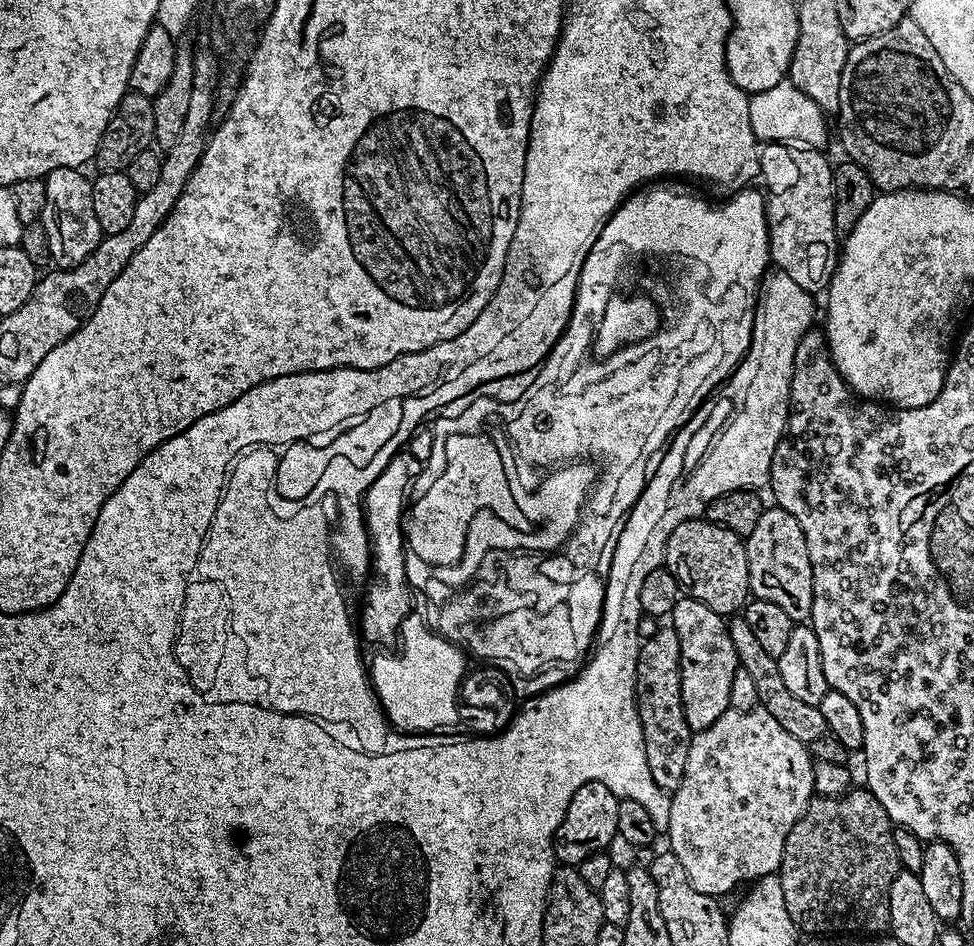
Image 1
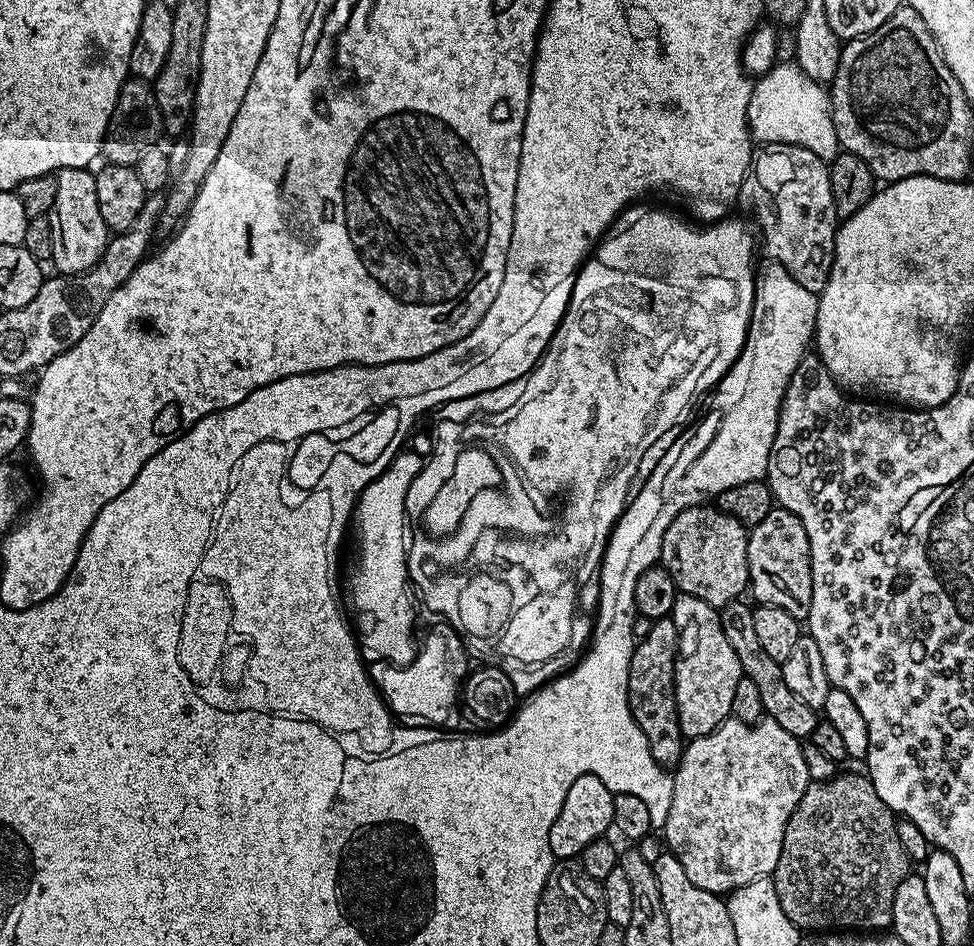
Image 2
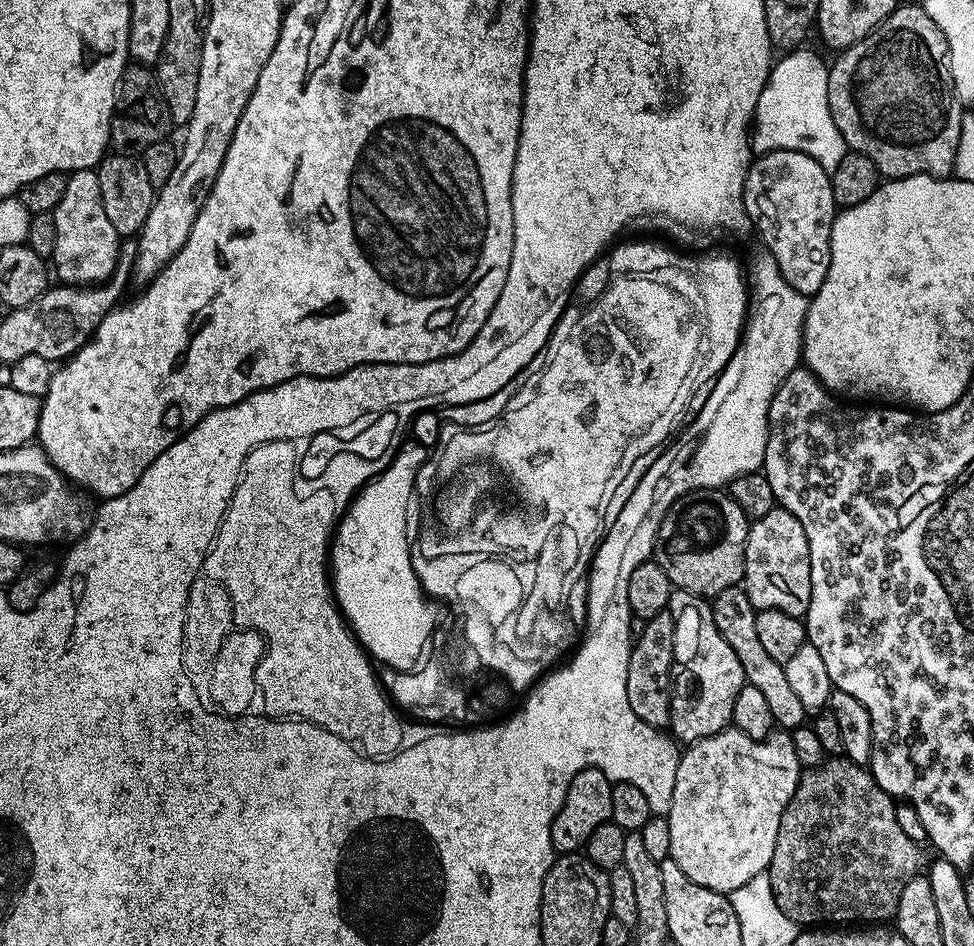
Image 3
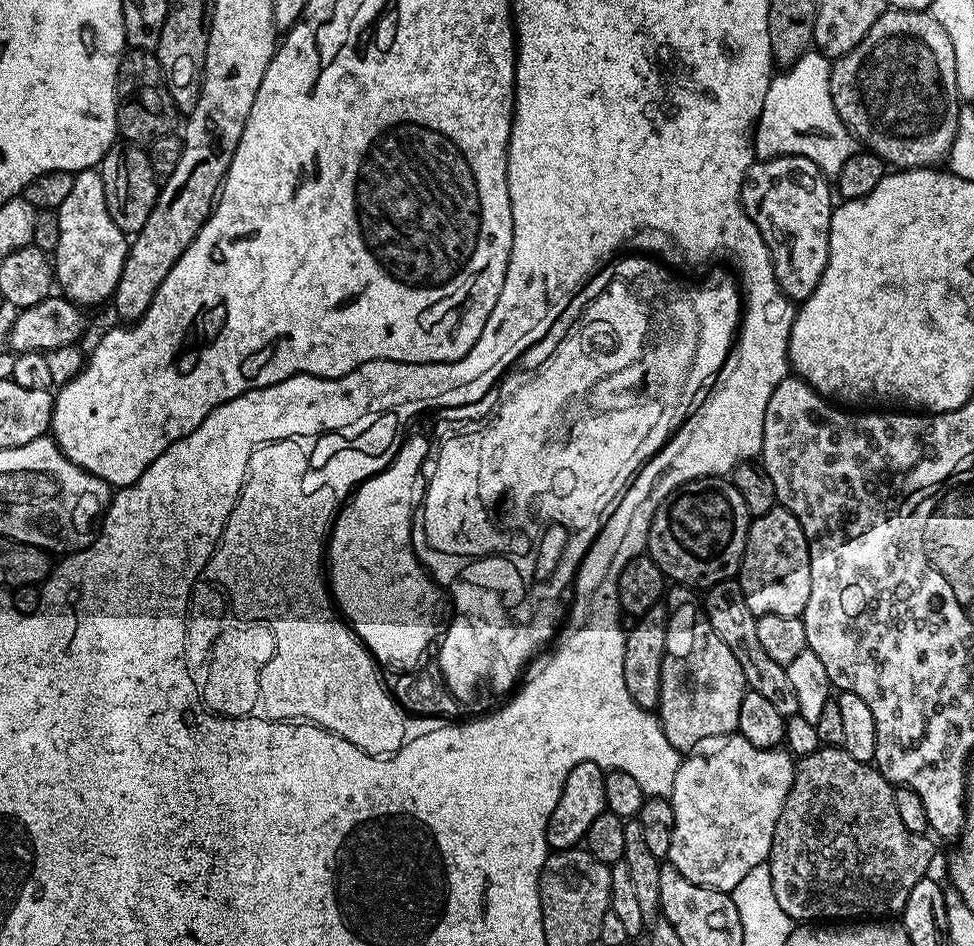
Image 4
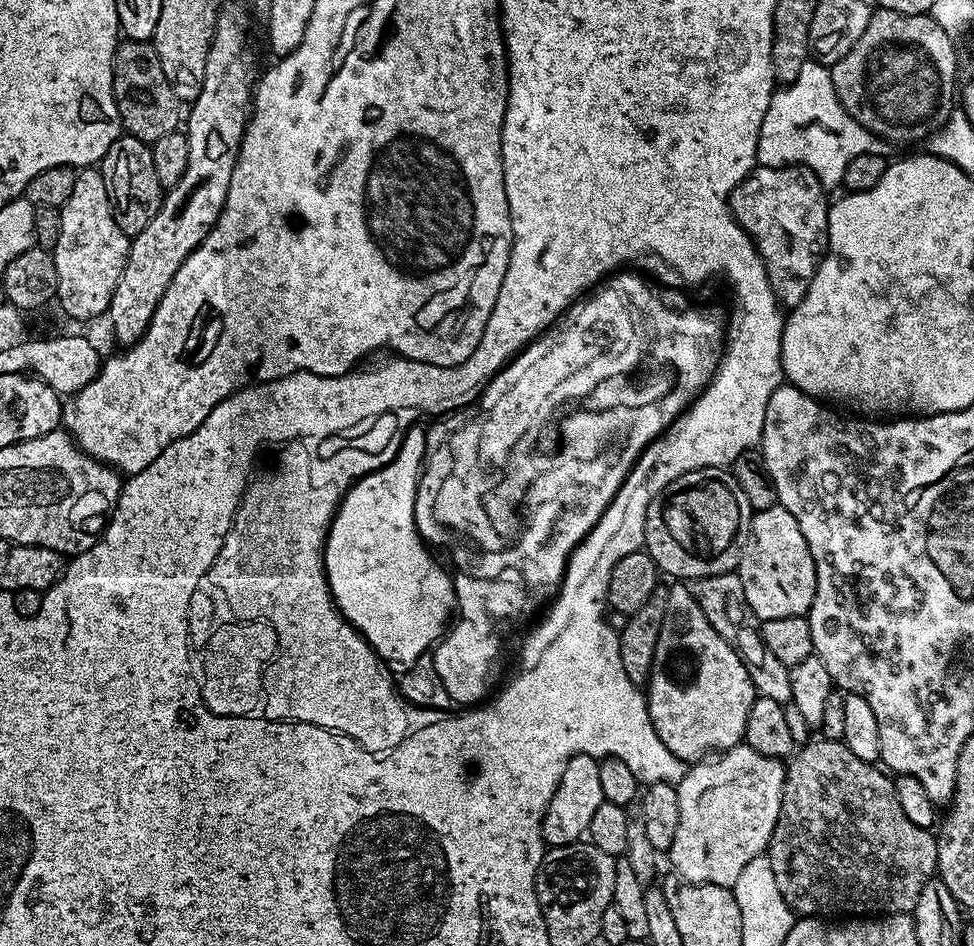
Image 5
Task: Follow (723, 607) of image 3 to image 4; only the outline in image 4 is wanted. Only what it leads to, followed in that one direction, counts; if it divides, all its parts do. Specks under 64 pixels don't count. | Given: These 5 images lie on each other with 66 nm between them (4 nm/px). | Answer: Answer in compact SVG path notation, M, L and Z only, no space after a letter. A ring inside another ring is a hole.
M735 579L723 580L715 584L713 588L707 589L703 596L702 607L708 616L710 626L714 626L718 638L722 638L722 642L726 642L730 650L734 650L742 666L745 685L770 701L778 709L778 714L782 714L785 718L797 715L798 697L794 695L794 689L790 687L788 669L785 665L766 658L766 650L758 646L757 617L750 610L750 606L746 606L746 598L742 594L739 583Z

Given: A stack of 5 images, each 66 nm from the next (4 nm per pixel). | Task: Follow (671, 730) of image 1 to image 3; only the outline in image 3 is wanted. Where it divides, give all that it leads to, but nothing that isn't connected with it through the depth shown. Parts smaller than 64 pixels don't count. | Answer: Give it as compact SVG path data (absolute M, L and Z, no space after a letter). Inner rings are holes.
M671 611L654 614L654 618L647 620L642 635L635 637L630 662L626 666L626 698L630 698L630 710L634 710L634 714L646 722L646 726L661 730L670 725L675 625L676 617Z

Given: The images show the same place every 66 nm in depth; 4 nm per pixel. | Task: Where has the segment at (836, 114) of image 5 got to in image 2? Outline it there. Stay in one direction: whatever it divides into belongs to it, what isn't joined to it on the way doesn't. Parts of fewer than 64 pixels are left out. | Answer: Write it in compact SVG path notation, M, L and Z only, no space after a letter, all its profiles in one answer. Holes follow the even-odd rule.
M794 62L777 63L753 83L748 107L748 130L757 145L802 146L825 162L832 161L842 151L832 121L829 89L811 80Z

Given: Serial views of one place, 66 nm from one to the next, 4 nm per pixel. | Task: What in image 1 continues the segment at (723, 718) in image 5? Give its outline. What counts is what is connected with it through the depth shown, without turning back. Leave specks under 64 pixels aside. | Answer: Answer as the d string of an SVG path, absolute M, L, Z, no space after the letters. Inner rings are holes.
M681 598L670 617L680 639L680 677L682 678L682 710L686 710L686 722L693 733L714 726L722 718L730 702L730 685L740 667L740 659L730 642L728 620L710 606L691 598Z

